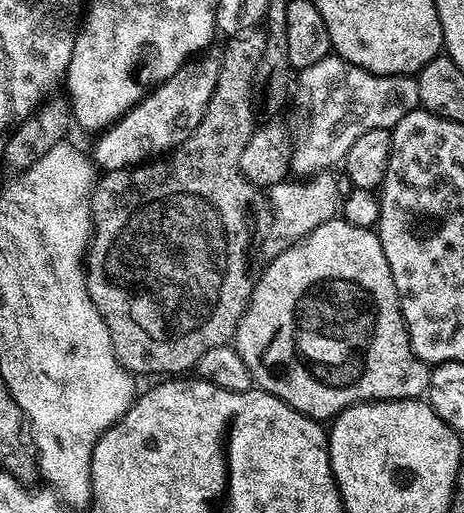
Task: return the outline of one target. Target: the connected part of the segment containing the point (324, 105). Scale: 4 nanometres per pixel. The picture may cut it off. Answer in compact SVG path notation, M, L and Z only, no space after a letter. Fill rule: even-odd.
M331 53L323 61L315 61L307 69L299 73L301 79L301 91L309 102L309 132L302 137L301 143L294 148L292 174L297 177L316 175L319 171L333 169L344 160L347 149L355 145L355 140L367 129L383 129L392 127L407 113L418 110L419 89L416 78L408 75L372 75L361 67L351 65L347 60L336 53Z

